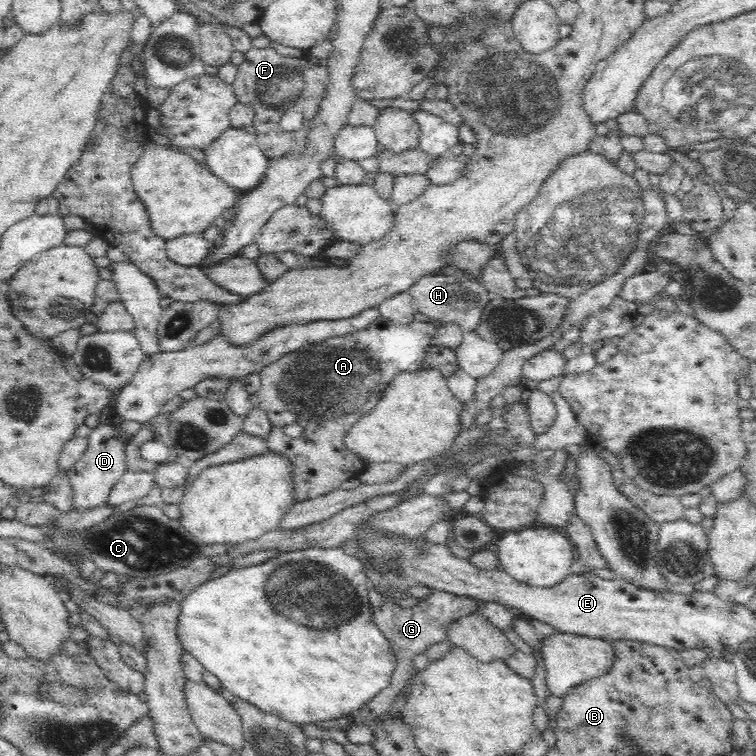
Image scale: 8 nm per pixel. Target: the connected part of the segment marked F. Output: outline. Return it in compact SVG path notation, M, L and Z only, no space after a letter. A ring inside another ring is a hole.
M252 47L244 53L244 61L237 66L235 80L231 83L237 102L250 105L254 109L253 126L256 144L269 159L302 150L304 136L308 132L308 122L318 110L318 102L328 82L328 69L315 59L291 58L279 54L272 47ZM294 116L296 126L290 130L284 126L284 118Z

